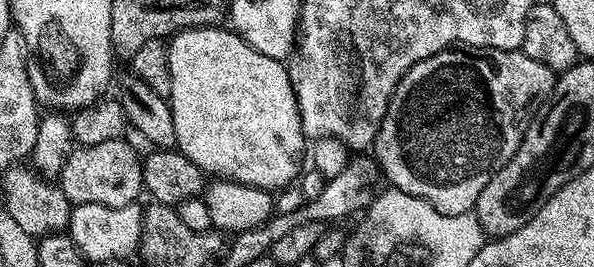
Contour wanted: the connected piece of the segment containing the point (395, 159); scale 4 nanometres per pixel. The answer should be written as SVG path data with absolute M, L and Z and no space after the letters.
M479 45L451 47L442 49L436 55L416 63L404 74L402 82L394 88L394 94L390 96L390 102L388 103L388 111L380 123L378 134L374 136L372 156L378 162L381 176L385 180L387 177L390 180L387 182L393 188L424 199L432 207L436 207L436 211L440 211L444 215L460 215L461 213L471 212L474 204L480 199L480 191L484 191L484 187L488 187L492 175L496 175L496 171L505 167L512 159L512 155L516 155L522 137L530 126L530 118L537 113L538 108L545 103L547 97L553 91L555 80L555 73L548 67L544 67L544 63L536 63L536 59L532 59L527 53L516 49L485 49Z

